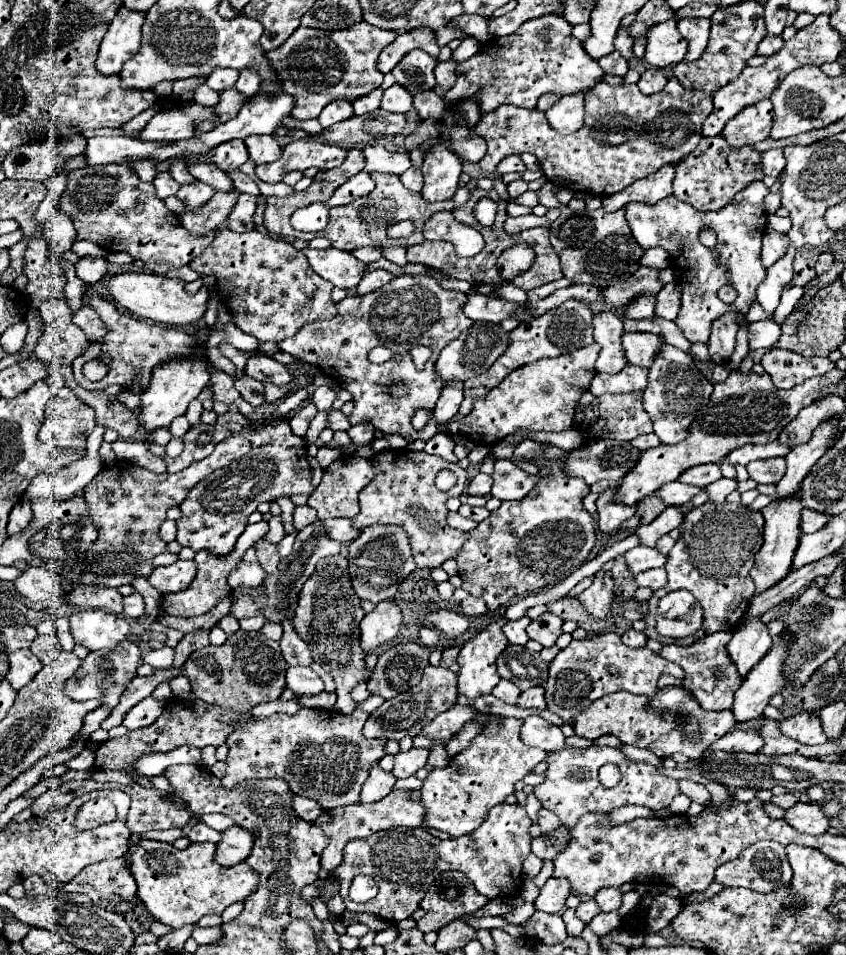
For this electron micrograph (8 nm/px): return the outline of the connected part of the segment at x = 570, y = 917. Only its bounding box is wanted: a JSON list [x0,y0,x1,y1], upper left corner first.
[561,908,585,936]

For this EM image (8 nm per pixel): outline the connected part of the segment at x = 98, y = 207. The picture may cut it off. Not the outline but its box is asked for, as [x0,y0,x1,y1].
[61,164,215,274]

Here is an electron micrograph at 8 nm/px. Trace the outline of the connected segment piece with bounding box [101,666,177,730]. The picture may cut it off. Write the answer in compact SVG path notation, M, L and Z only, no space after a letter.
M169 666L169 668L163 668L163 670L155 670L151 676L137 676L137 678L133 678L129 682L129 688L121 694L121 700L119 700L117 708L113 708L111 716L105 722L102 722L101 728L103 730L111 730L113 726L119 726L123 716L125 716L125 712L129 708L133 708L139 700L147 698L155 690L157 684L171 680L171 674L175 676L177 672L173 672L173 668Z

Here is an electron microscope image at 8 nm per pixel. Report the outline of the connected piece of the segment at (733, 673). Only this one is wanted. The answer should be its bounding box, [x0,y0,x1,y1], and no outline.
[659,632,743,710]

